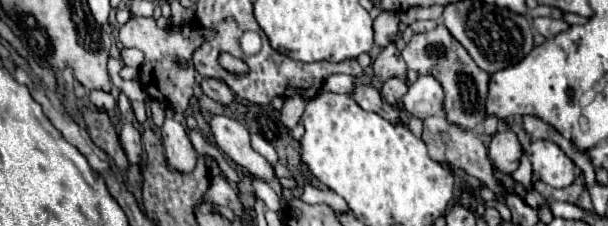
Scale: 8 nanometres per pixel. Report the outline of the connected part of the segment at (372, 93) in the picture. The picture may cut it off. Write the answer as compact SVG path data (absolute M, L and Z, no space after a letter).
M356 84L354 92L352 92L352 98L358 102L360 108L364 108L368 112L376 112L376 114L380 114L382 118L386 118L392 124L400 124L398 110L394 112L394 108L382 100L382 96L378 94L378 90L374 86Z

